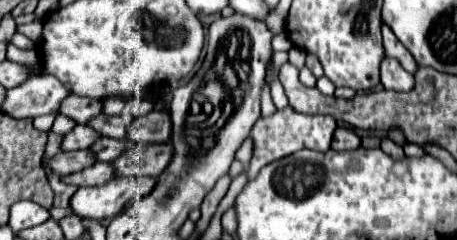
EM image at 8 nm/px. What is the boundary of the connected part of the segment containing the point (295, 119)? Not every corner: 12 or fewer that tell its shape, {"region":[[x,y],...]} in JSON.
{"region":[[292,107],[252,127],[248,179],[300,149],[328,151],[336,121]]}

